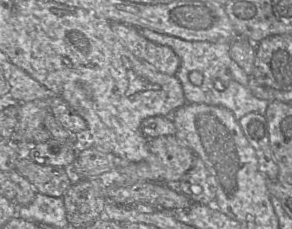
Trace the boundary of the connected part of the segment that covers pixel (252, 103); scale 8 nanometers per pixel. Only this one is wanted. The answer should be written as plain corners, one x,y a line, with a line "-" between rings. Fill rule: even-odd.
150,29
138,30
146,39
159,45
168,46
178,55
180,66
175,77
180,81
188,103
204,103
224,107
233,113
237,121
251,112
265,116
270,101
260,100
251,94
247,88
249,76
230,56
231,43
186,41
178,37
157,33
-
192,71
198,71
202,74
203,82
200,86
194,85
189,80
189,74

